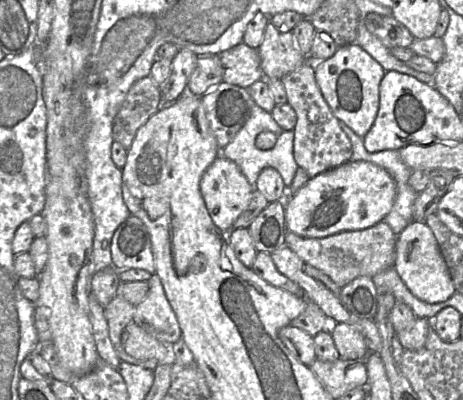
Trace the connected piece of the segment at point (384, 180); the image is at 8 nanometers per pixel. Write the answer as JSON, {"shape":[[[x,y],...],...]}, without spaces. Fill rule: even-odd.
{"shape":[[[349,161],[321,173],[293,195],[284,198],[285,226],[306,238],[323,238],[343,231],[362,230],[384,221],[396,197],[396,183],[382,167],[367,161]]]}

